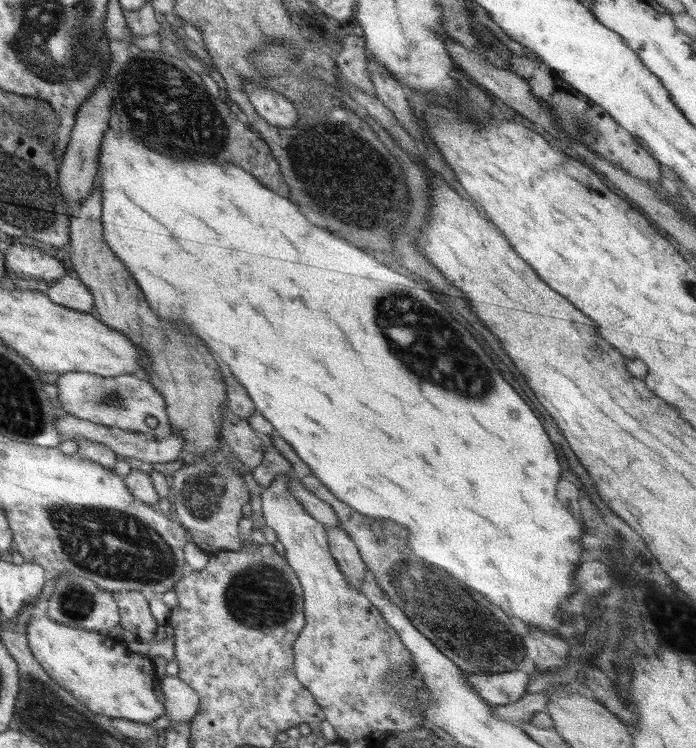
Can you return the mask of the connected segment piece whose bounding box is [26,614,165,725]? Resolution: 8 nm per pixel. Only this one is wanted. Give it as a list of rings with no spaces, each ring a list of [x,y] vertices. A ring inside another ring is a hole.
[[[34,614],[31,617],[26,624],[26,637],[32,654],[51,679],[92,712],[108,718],[130,719],[149,725],[164,716],[165,706],[154,695],[157,691],[158,679],[153,668],[153,659],[133,653],[125,642],[109,637],[103,632],[72,629],[48,618],[45,614]]]

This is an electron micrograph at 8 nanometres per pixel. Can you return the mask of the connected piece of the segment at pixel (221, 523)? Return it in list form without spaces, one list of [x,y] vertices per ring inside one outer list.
[[[207,455],[200,457],[200,460],[192,465],[183,466],[172,476],[172,488],[169,490],[168,498],[172,502],[173,517],[190,532],[192,543],[208,556],[228,550],[238,552],[241,549],[241,542],[244,540],[238,532],[238,522],[242,518],[242,506],[249,502],[250,491],[244,481],[244,470],[239,475],[234,470],[236,468],[232,463],[216,464]]]

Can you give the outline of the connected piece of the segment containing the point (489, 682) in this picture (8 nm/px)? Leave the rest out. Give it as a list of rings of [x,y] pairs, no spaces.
[[[517,670],[505,673],[464,675],[477,695],[492,708],[520,700],[526,692],[526,684],[527,682],[529,684],[530,678],[530,674]]]

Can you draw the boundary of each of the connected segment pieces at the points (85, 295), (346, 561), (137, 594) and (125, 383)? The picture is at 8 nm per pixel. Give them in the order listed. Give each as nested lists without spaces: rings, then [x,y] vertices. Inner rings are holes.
[[[64,275],[45,292],[47,297],[60,306],[88,313],[94,306],[94,298],[88,287],[80,280]]]
[[[340,524],[326,526],[326,530],[331,555],[335,558],[342,576],[349,582],[349,586],[361,591],[361,580],[367,568],[362,562],[360,551]]]
[[[136,590],[112,592],[111,595],[119,608],[120,626],[134,633],[138,640],[150,642],[159,624],[149,609],[149,595]]]
[[[68,372],[60,375],[60,380],[57,381],[55,385],[58,388],[58,397],[55,401],[59,401],[62,409],[71,416],[94,422],[96,425],[148,434],[158,440],[172,433],[164,396],[156,392],[141,376],[122,374],[104,378],[98,374]]]

